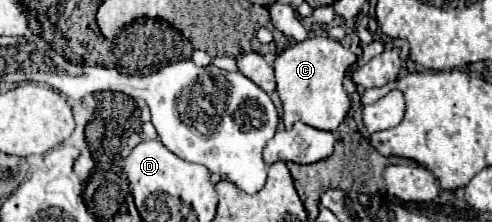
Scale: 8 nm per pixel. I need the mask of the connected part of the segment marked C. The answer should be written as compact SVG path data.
M318 35L308 37L292 47L286 47L274 61L276 91L284 107L284 127L290 129L296 121L302 121L320 131L336 131L346 119L352 105L348 93L342 87L344 71L356 61L356 55L340 45L340 41Z

